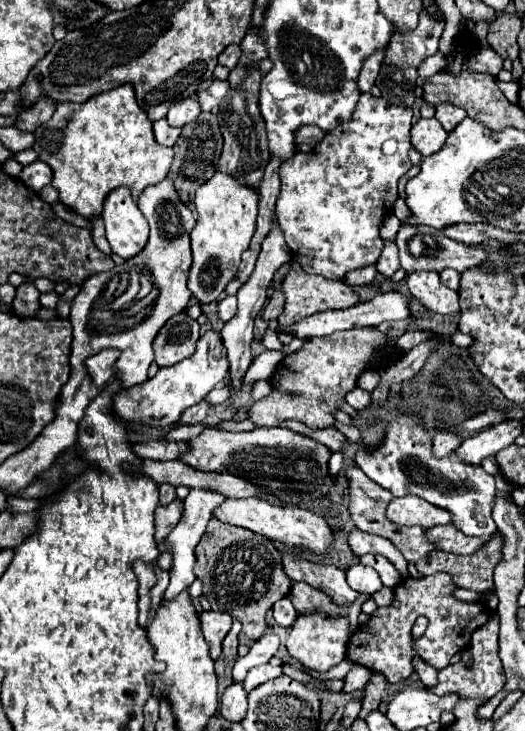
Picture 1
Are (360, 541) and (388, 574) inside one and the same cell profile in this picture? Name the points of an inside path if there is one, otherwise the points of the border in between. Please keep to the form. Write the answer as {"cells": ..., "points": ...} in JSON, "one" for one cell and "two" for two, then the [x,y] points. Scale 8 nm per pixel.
{"cells":"two","points":[[360,557],[369,553],[384,556],[396,567],[402,580]]}

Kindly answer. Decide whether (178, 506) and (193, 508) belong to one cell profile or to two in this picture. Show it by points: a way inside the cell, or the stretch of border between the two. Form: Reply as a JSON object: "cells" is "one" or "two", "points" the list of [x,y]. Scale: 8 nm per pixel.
{"cells":"two","points":[[164,548],[163,543],[180,521],[181,513],[184,511],[184,501]]}

